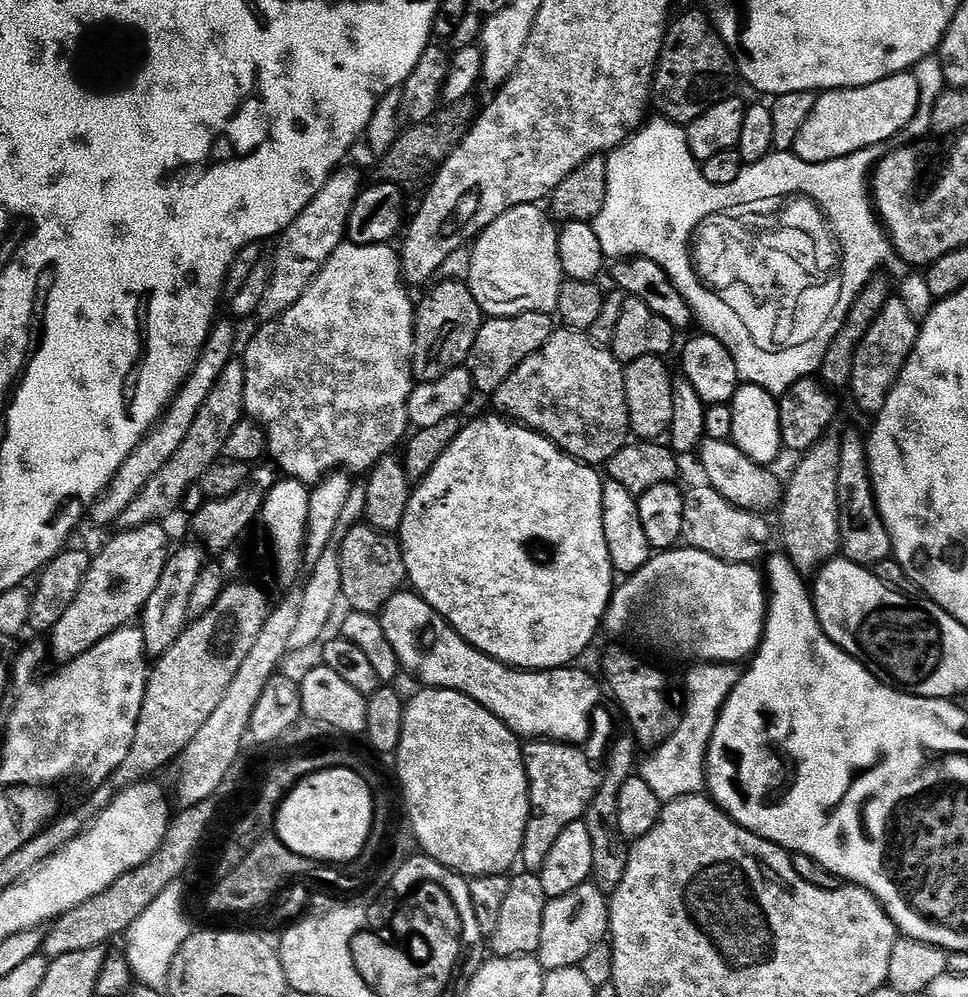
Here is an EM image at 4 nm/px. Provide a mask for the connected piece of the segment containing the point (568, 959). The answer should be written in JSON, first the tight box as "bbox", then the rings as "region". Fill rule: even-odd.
{"bbox":[538,882,608,972],"region":[[[595,882],[578,886],[565,896],[554,896],[544,908],[542,942],[538,959],[548,972],[580,966],[594,946],[605,943],[608,931],[608,901],[605,889]]]}

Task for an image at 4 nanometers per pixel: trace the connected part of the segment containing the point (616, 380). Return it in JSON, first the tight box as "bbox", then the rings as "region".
{"bbox":[495,327,632,466],"region":[[[557,327],[553,335],[549,338],[549,341],[546,342],[540,350],[534,354],[530,354],[505,381],[498,384],[498,387],[495,389],[497,390],[496,404],[501,408],[497,409],[499,409],[505,417],[511,418],[513,421],[531,428],[533,432],[538,432],[541,436],[545,436],[546,439],[551,440],[557,448],[561,448],[567,456],[572,456],[574,459],[580,461],[581,464],[604,466],[607,465],[610,458],[614,458],[614,454],[618,454],[618,450],[622,450],[624,445],[629,443],[632,423],[628,417],[626,382],[624,381],[625,365],[621,364],[605,345],[603,348],[602,345],[595,344],[595,342],[591,340],[592,338],[587,332],[571,332],[570,329],[566,327]]]}

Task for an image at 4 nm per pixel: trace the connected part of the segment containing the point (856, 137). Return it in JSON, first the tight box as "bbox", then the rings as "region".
{"bbox":[794,70,920,164],"region":[[[909,70],[882,78],[882,82],[819,93],[816,107],[798,133],[794,155],[811,164],[821,164],[863,148],[884,146],[891,136],[898,135],[915,118],[920,108],[920,80],[916,74]]]}

